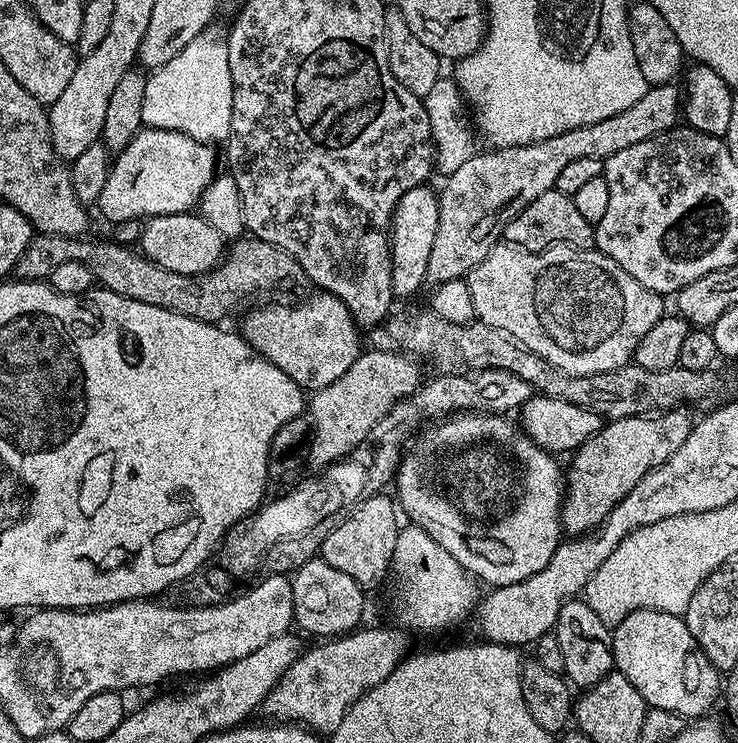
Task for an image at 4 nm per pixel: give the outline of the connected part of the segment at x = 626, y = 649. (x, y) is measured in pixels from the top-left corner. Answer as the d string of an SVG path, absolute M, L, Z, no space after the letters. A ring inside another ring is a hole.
M639 608L622 622L618 622L611 629L612 652L615 671L621 672L642 694L645 705L648 708L658 710L670 710L674 714L685 718L700 718L712 703L717 703L718 697L722 692L722 676L706 658L706 654L696 646L696 639L690 634L686 622L681 617L674 614L666 614L662 610L646 610Z

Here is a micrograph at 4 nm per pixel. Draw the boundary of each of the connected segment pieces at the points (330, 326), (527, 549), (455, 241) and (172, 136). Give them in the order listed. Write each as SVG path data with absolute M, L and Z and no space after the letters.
M323 290L315 294L317 296L293 308L253 307L243 313L242 327L244 340L257 356L278 366L278 370L285 372L301 390L309 393L330 386L330 382L342 378L342 374L354 366L362 351L361 333L344 303Z
M457 412L447 418L441 419L435 426L425 427L423 429L425 432L417 440L415 437L407 445L406 451L402 456L402 463L396 469L394 477L394 489L396 488L394 496L398 501L399 507L402 509L403 515L405 512L412 519L409 521L415 527L420 528L426 534L430 534L430 538L434 538L434 542L438 542L438 546L442 546L442 550L446 550L446 554L450 554L450 558L454 558L454 562L458 562L460 567L469 576L475 578L477 581L485 580L488 586L492 588L510 586L514 583L514 578L520 580L522 578L530 578L530 560L545 560L548 564L554 554L554 550L562 543L560 507L564 503L566 493L565 469L560 469L560 464L556 461L559 459L553 453L548 452L545 448L539 448L528 437L527 432L523 428L517 426L513 421L512 425L508 420L511 419L507 415L489 414L487 412Z
M675 83L670 84L653 84L649 87L646 94L642 94L642 98L638 98L638 102L634 102L634 106L630 106L630 110L622 110L622 114L614 114L614 118L606 118L597 124L587 124L586 126L578 126L574 130L566 130L562 134L554 134L554 138L546 138L539 140L533 144L519 144L513 148L497 148L495 150L487 150L488 152L477 151L469 160L462 162L462 166L458 166L458 170L454 170L454 174L450 174L443 181L444 189L439 189L440 209L438 210L438 234L434 234L434 247L430 250L430 262L426 266L426 274L428 275L427 283L435 286L442 282L450 282L467 277L469 272L474 270L474 266L478 266L478 262L482 262L482 258L486 258L486 254L490 254L490 250L495 244L501 243L504 235L504 228L513 220L522 210L526 210L526 206L530 206L530 202L534 202L534 198L539 198L541 194L553 191L556 186L558 174L562 174L563 168L570 162L575 162L577 158L598 158L606 161L614 154L618 154L618 150L626 150L626 146L634 146L637 142L646 142L646 138L654 138L658 134L668 132L670 129L677 127L682 120L682 92Z
M143 127L120 152L115 153L108 169L106 186L98 201L98 209L109 216L113 225L137 218L165 216L175 212L192 212L200 203L200 195L210 186L212 177L217 175L216 156L211 143L204 143L172 129Z

